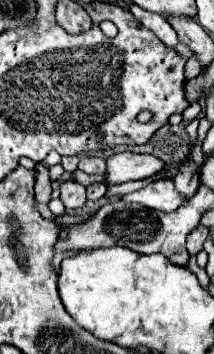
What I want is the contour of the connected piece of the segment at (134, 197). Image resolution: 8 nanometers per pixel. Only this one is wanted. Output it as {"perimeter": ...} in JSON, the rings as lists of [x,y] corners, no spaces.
{"perimeter":[[[172,180],[152,182],[152,184],[132,192],[132,194],[126,194],[124,200],[126,202],[138,202],[138,204],[144,204],[146,208],[162,210],[162,212],[172,212],[186,202],[180,196],[180,192],[176,192],[176,186]]]}

